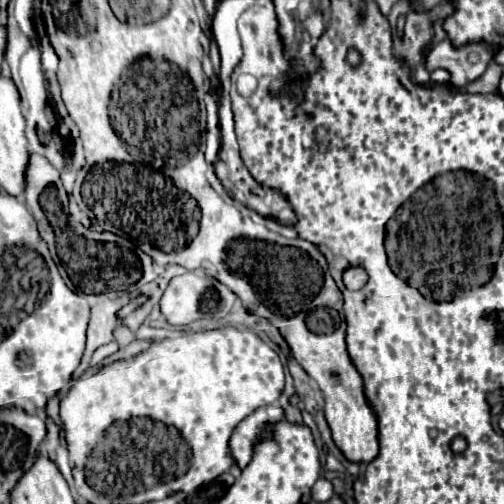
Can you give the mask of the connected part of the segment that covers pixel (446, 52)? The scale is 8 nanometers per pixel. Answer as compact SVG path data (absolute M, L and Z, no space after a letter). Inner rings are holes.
M448 39L440 41L438 45L432 45L430 51L426 53L424 67L432 73L434 69L448 69L452 75L452 87L460 89L466 87L468 83L476 81L484 71L486 65L492 59L492 51L488 45L468 45L468 49L452 49L452 43ZM476 53L478 61L472 63L470 55Z

